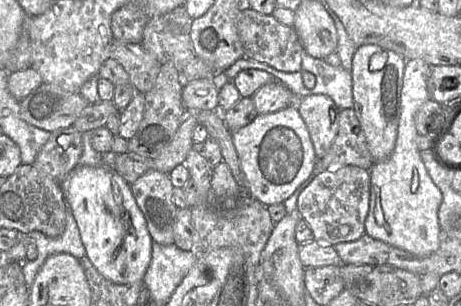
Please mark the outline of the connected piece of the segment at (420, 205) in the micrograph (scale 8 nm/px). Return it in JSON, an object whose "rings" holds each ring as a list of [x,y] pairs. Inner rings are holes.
{"rings":[[[421,59],[406,61],[395,147],[387,159],[375,162],[369,169],[370,203],[365,220],[365,233],[370,237],[417,257],[426,257],[434,253],[442,240],[438,220],[442,193],[428,174],[416,144],[418,132],[415,127],[415,115],[422,104],[429,99],[427,90],[429,68],[430,66]]]}

